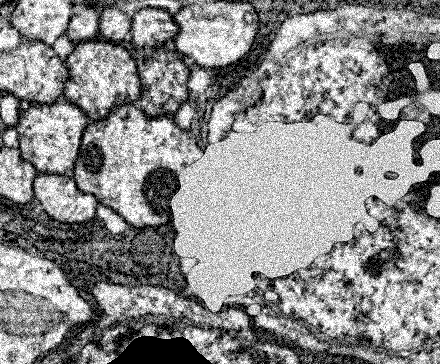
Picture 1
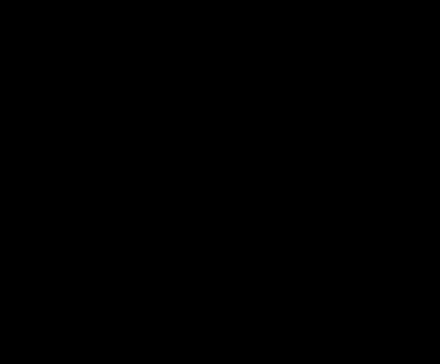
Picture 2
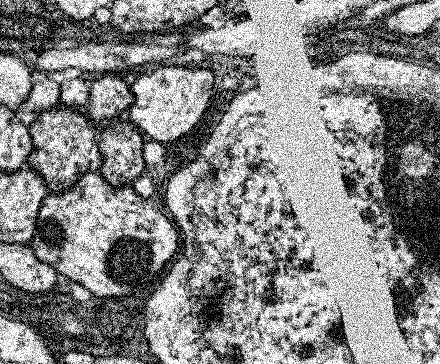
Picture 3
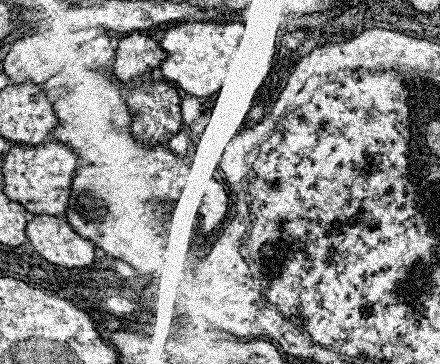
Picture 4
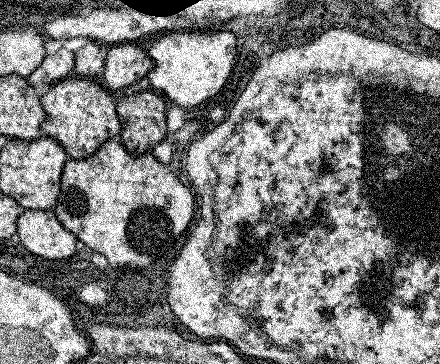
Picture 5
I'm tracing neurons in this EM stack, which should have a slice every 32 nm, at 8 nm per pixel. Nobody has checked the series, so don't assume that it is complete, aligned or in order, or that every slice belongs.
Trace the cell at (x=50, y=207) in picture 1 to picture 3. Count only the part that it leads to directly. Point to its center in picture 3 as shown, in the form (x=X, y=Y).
(x=20, y=266)

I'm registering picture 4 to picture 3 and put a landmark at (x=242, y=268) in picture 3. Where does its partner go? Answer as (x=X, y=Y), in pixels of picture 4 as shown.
(x=302, y=230)

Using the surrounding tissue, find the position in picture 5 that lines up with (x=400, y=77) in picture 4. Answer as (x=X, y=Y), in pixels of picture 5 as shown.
(x=357, y=78)

